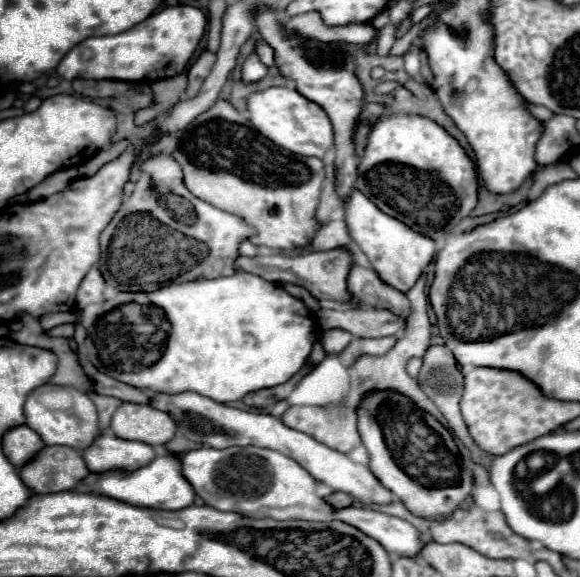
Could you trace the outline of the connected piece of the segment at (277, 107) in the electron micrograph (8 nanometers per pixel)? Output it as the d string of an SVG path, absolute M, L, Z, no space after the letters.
M270 87L248 97L248 111L252 125L278 147L288 149L296 155L314 155L324 157L334 145L334 129L324 113L324 109L306 97L302 97L296 89L288 87Z

